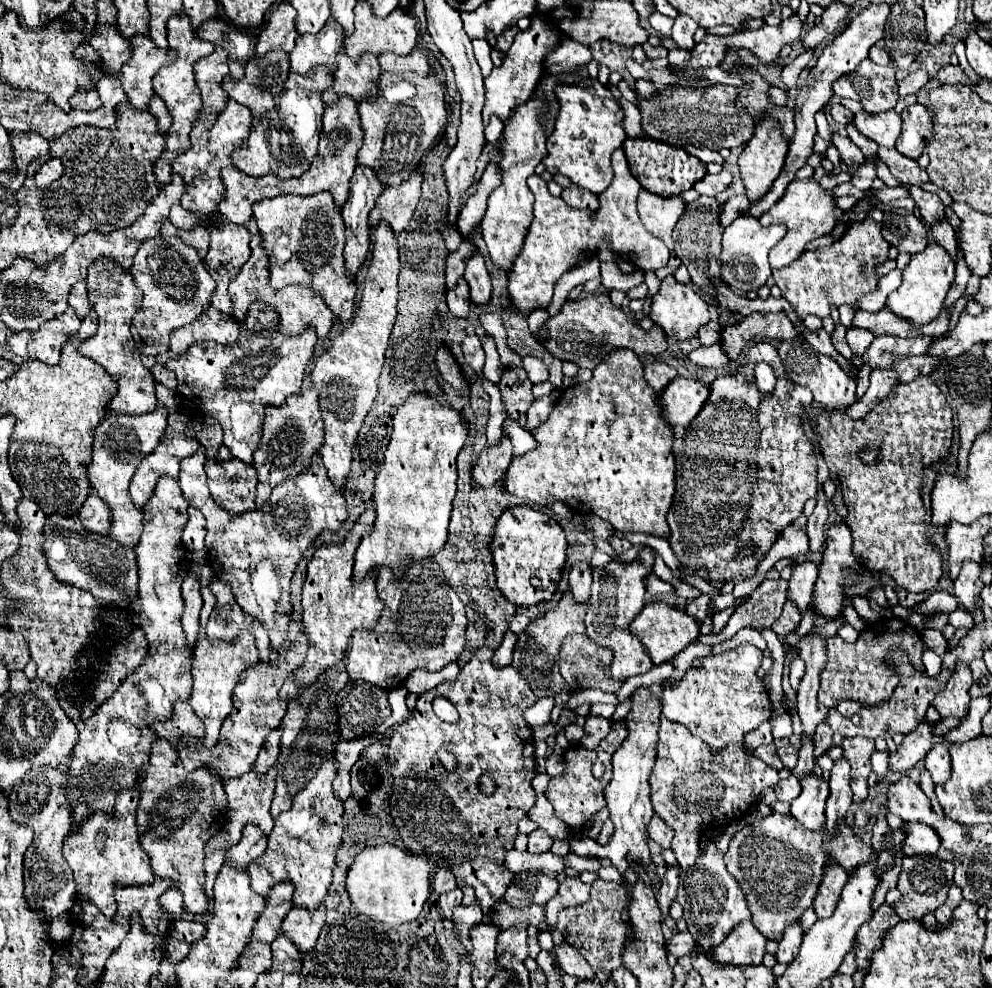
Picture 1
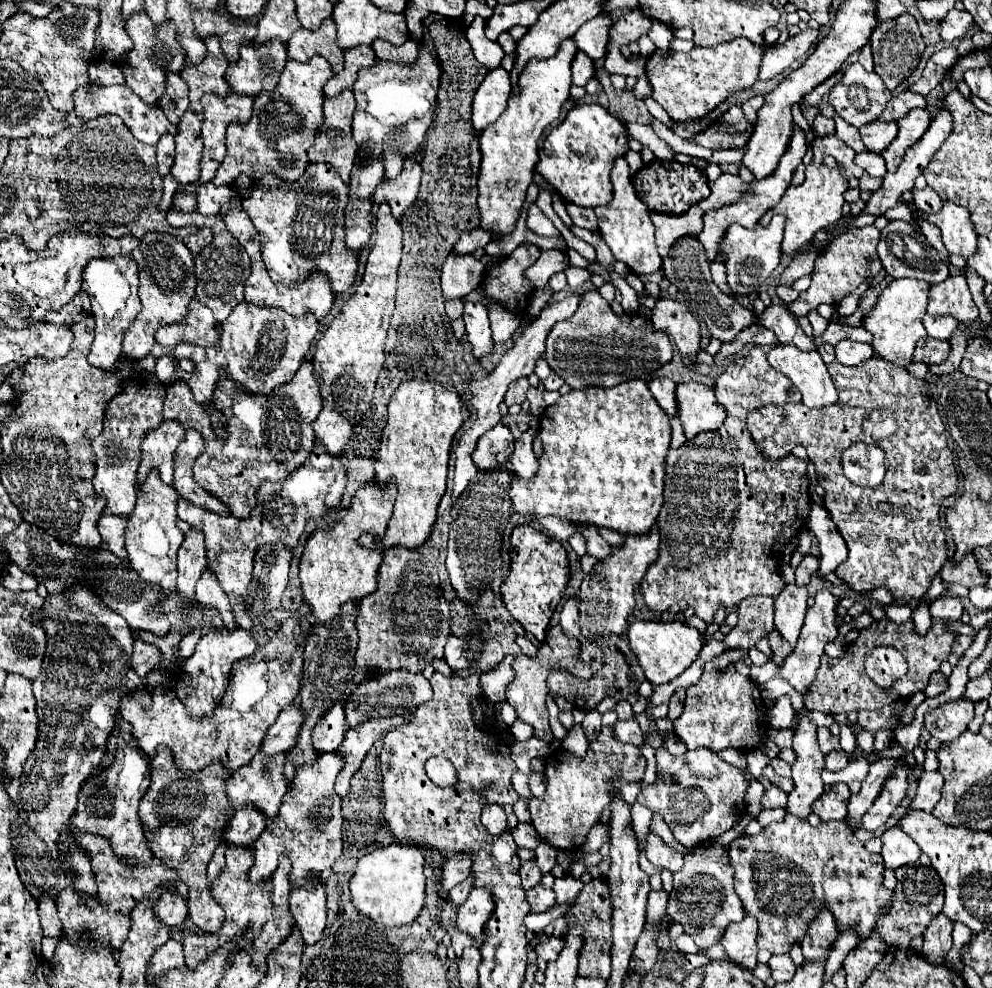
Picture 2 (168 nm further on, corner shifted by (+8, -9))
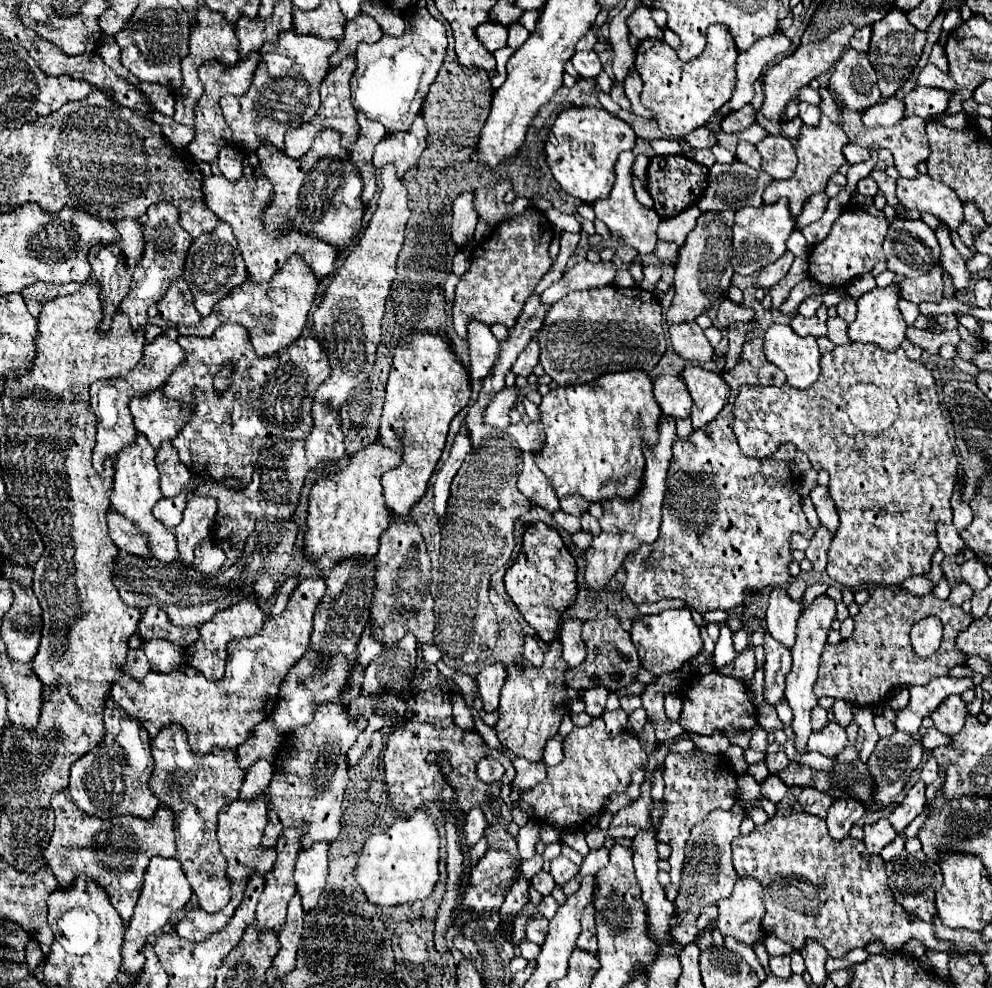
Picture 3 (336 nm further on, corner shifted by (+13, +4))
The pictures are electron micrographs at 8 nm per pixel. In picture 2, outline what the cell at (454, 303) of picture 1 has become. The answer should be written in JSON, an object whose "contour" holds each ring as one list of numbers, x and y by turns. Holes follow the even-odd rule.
{"contour":[[448,255,440,277,444,301,464,299,470,291,478,287,482,273,484,273,484,265,476,261,472,255,464,255,464,257]]}

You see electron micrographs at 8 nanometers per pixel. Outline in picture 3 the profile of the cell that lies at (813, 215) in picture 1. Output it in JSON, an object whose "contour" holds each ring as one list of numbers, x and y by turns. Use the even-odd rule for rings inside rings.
{"contour":[[821,116,821,122,817,126,801,126,801,134,797,138,797,156,799,156,799,166,795,170,795,174,787,180,773,180,769,184,769,188,763,192,763,202,765,204,773,204,777,202,781,196,789,198,789,208,793,216,799,216,803,210,803,202,815,194,815,192,823,192,827,180,839,170,841,164,845,164,845,156,841,152,841,148,849,144,849,138,845,136,843,128,835,122,831,122,827,116]]}

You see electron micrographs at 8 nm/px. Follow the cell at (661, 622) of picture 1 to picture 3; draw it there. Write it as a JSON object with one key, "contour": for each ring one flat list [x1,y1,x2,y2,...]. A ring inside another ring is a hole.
{"contour":[[687,608,665,610,659,614,653,614,653,616,639,616,633,622,631,638,639,652,643,668,647,668,649,672,653,672,657,676,677,672,685,662,693,660,703,650,703,640,701,640,699,628,693,622,691,612]]}

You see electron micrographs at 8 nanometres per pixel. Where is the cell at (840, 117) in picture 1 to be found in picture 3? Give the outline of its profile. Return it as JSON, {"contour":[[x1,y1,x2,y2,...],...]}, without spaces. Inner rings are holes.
{"contour":[[799,102,799,118,803,120,803,124,815,126,819,122,819,118,821,118,821,110,819,110,819,106]]}

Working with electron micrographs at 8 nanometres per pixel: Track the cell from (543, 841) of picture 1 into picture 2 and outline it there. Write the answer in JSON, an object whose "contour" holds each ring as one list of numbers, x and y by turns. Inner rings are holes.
{"contour":[[522,861,518,873,520,873,520,877,522,877,522,887,524,887,524,889,532,889,534,885,540,883,540,877,542,877,536,861]]}

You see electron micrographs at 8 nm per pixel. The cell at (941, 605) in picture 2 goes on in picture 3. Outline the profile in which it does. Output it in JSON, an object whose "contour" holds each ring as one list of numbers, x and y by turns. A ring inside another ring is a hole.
{"contour":[[961,582,957,584,953,590,951,590,951,596,949,596,949,602,953,606,961,606,965,600,969,600,973,596,973,588,969,588,969,584]]}

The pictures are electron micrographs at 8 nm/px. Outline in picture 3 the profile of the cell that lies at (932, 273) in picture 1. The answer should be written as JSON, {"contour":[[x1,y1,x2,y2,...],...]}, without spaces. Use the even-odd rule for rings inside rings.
{"contour":[[891,284,887,288,875,288,875,290,863,294,857,300,857,318,847,328,849,340,851,342,871,342,883,350,899,348,905,338,907,324,897,308,897,300,899,300,899,286,897,284]]}

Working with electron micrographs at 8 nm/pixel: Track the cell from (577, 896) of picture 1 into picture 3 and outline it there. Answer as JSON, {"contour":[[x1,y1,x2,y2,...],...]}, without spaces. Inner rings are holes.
{"contour":[[557,856,557,858,551,862,551,876,555,878,555,882,557,882,559,886,567,884,567,882,575,876,575,872,577,872,577,866,575,866,569,858,565,858,565,856]]}

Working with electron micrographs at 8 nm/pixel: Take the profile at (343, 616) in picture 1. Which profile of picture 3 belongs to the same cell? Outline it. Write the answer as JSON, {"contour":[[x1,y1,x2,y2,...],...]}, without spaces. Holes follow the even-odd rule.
{"contour":[[371,442,363,446,345,466,343,470,322,474,315,480,309,496,309,518,307,518,307,532,305,532,305,550,309,552,309,560,319,568,333,568,337,562,351,558,351,556,375,556,377,554,377,540,381,532,391,524,391,514,385,508,383,500,383,486,381,474,401,464,401,450,391,450,381,446,381,442]]}

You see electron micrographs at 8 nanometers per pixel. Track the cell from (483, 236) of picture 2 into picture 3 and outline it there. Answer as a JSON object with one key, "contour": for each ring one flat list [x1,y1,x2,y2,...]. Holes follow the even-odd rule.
{"contour":[[501,180,491,188,481,188,475,192,475,210,487,224,499,226,503,220,521,214,529,206,527,198,517,198,513,204,505,204,503,196,509,188,509,180]]}

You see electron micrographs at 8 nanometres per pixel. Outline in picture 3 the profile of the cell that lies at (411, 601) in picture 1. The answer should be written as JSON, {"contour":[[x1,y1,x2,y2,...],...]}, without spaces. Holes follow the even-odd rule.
{"contour":[[393,522,379,540,377,552,377,590,371,606,371,622,375,626,375,638,383,644,395,644,407,632,417,636,419,644,433,644,433,598,429,594,431,562,421,536,421,528,415,522]]}

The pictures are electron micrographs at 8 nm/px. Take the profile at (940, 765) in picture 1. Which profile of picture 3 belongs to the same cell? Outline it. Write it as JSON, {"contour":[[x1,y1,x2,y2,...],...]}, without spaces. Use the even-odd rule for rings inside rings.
{"contour":[[919,780,909,790,905,800,901,800,897,804,897,808,893,808,889,814,889,822,899,836,903,836,905,828,923,812,923,806,925,806,925,784]]}

